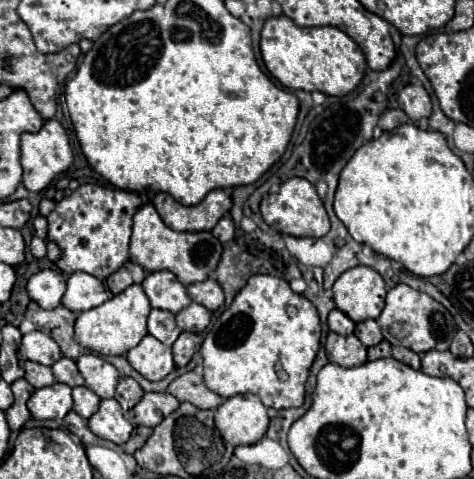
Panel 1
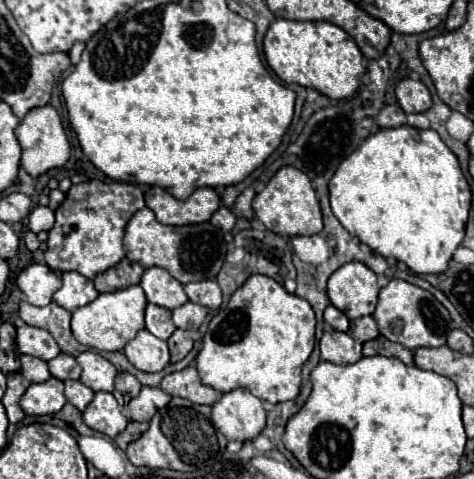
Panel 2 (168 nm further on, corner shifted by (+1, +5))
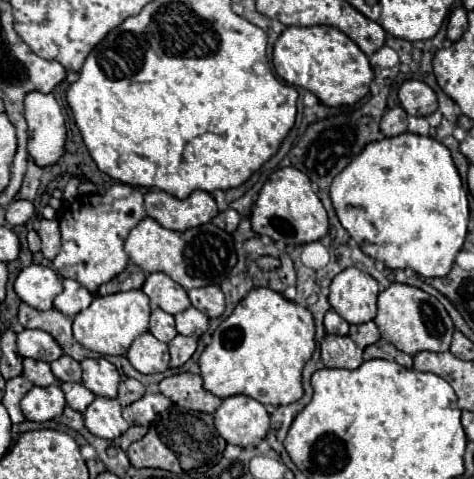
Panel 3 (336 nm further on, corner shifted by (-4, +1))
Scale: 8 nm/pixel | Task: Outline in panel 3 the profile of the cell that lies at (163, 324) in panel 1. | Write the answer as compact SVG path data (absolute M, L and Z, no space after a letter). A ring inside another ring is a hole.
M155 307L151 311L151 323L149 323L149 333L153 337L157 337L161 343L169 343L175 335L177 335L177 329L175 329L175 321L169 313L165 313L163 309Z

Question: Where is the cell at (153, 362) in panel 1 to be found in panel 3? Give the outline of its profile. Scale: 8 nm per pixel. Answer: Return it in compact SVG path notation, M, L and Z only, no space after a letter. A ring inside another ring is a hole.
M143 333L131 343L127 359L139 373L163 373L169 367L169 349L151 333Z

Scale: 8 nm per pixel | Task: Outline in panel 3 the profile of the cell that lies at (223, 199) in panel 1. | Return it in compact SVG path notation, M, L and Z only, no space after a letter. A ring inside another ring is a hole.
M153 189L145 195L145 211L161 227L173 231L187 231L209 223L219 211L217 203L207 191L193 191L185 199L177 199L165 191Z

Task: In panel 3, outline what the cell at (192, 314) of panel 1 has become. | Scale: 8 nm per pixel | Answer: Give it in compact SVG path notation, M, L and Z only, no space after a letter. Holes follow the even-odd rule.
M189 307L189 309L175 315L175 325L181 335L201 337L209 327L209 317L203 315L201 311L197 311L195 307Z

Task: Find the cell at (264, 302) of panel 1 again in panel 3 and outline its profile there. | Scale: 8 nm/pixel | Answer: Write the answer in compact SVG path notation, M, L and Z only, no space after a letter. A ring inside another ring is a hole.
M257 287L237 303L227 319L223 319L213 333L213 341L201 353L199 369L203 387L221 399L247 395L263 405L289 405L303 397L301 371L313 351L313 315L303 305L287 301L277 291Z

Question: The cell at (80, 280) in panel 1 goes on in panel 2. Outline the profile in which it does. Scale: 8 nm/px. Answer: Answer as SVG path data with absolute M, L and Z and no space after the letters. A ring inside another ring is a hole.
M68 271L62 275L62 287L54 293L54 301L66 311L74 311L78 307L88 305L98 297L94 283L76 271Z

